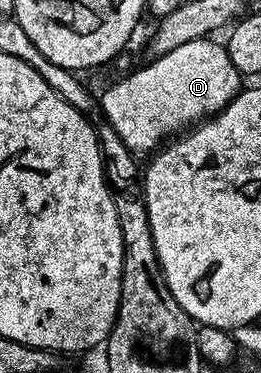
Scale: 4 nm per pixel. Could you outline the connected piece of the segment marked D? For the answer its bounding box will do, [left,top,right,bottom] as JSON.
[101,37,241,156]

